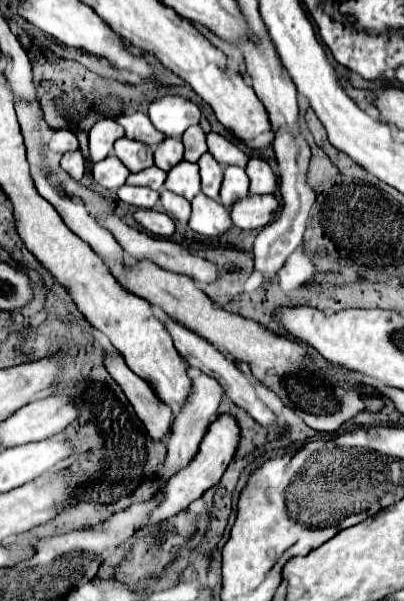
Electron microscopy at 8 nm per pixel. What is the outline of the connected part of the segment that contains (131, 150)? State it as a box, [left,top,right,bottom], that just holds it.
[114,136,154,172]

